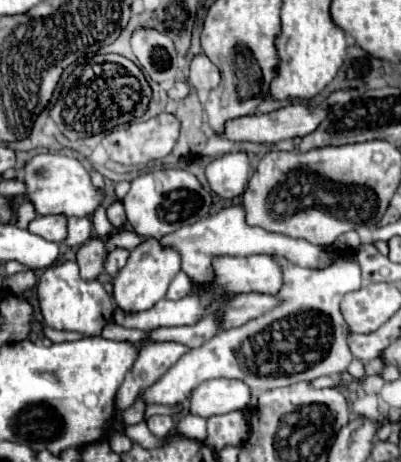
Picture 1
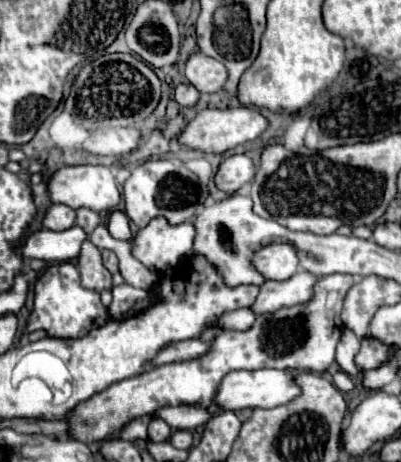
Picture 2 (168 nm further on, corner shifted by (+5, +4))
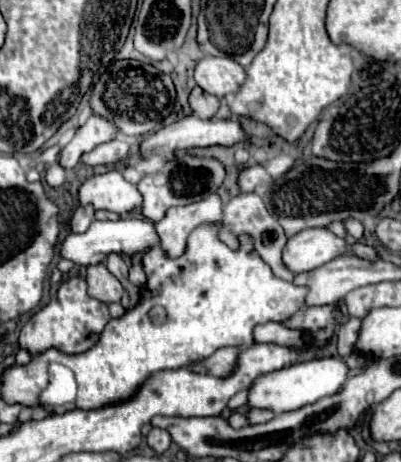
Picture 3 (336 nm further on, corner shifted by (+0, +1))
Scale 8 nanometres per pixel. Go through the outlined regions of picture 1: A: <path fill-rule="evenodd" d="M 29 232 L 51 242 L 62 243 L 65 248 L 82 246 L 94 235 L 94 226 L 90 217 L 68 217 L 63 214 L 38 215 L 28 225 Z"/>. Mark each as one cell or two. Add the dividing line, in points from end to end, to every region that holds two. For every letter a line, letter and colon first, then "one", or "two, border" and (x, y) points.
A: two, border (68, 217), (67, 234), (63, 243)

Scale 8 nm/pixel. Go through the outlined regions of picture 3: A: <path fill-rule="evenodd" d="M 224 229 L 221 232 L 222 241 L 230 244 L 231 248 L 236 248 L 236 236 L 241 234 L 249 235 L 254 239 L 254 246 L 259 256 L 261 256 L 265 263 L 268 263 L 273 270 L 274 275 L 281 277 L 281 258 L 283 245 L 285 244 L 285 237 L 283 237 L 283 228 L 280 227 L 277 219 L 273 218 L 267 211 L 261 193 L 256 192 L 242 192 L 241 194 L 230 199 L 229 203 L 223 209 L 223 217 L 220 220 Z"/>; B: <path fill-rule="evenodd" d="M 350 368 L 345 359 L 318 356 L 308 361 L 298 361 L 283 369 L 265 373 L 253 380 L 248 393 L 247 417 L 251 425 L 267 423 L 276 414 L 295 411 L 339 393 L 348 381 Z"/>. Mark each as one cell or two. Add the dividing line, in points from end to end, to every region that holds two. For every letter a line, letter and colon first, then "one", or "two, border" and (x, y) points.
A: one
B: two, border (249, 408), (269, 408), (275, 414)

